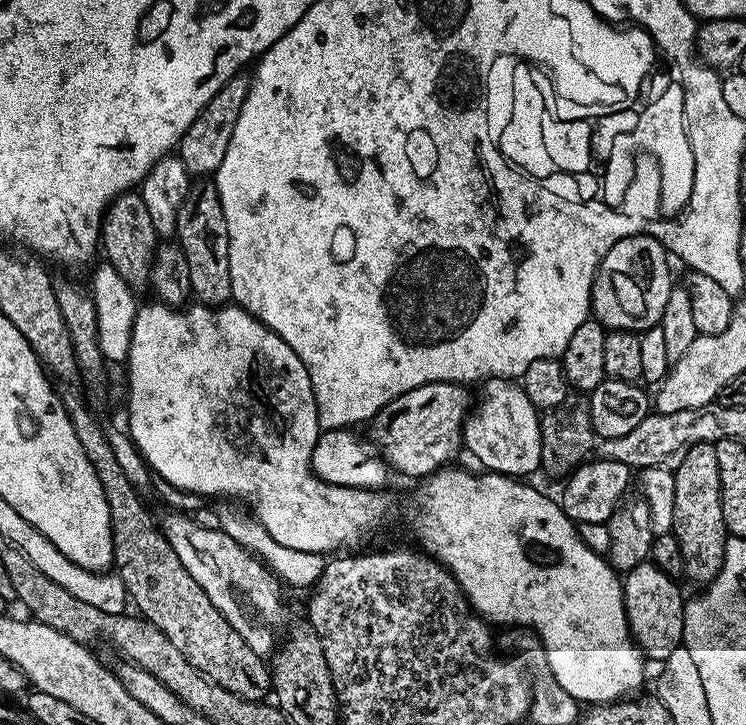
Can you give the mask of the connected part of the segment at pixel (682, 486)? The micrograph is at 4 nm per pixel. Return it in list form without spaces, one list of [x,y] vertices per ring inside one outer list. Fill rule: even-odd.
[[[695,444],[674,471],[674,522],[671,533],[678,538],[678,546],[682,550],[684,576],[696,584],[707,586],[722,570],[729,537],[726,518],[722,518],[722,482],[718,478],[715,444]]]

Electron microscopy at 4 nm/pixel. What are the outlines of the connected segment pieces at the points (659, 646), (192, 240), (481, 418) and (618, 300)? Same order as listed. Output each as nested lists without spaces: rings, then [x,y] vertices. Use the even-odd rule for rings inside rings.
[[[645,562],[634,566],[623,577],[624,609],[628,619],[628,629],[640,651],[649,661],[663,662],[669,658],[684,638],[685,597],[680,597],[680,584],[670,579],[658,566]]]
[[[204,182],[189,189],[176,219],[176,242],[186,254],[192,295],[208,308],[225,307],[232,300],[233,283],[230,279],[229,234],[221,198],[213,183]]]
[[[493,376],[483,381],[480,401],[475,401],[464,421],[463,447],[478,463],[481,469],[498,472],[502,476],[528,478],[531,472],[541,471],[542,434],[541,413],[532,405],[523,387],[515,379]]]
[[[643,234],[632,237],[621,237],[602,258],[596,276],[592,280],[591,315],[604,325],[605,329],[614,332],[635,332],[642,334],[646,330],[657,327],[662,318],[662,310],[666,310],[666,298],[670,298],[670,290],[674,286],[672,268],[668,265],[670,255],[653,236]]]

